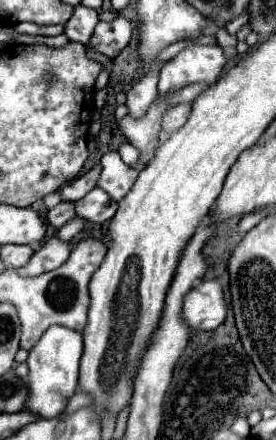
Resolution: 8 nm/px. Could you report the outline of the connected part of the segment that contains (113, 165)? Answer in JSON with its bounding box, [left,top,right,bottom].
[98,151,138,201]

